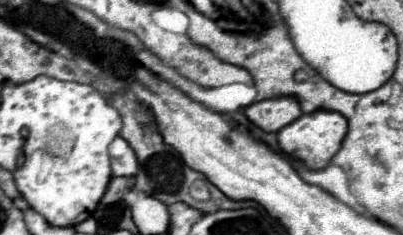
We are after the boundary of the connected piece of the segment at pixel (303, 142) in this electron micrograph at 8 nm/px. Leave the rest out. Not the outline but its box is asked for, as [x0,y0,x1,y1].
[277,111,347,171]

